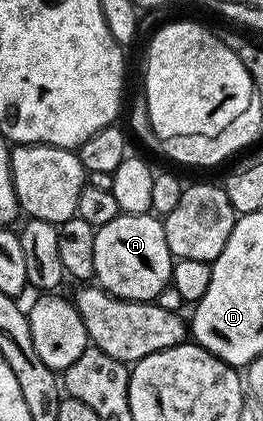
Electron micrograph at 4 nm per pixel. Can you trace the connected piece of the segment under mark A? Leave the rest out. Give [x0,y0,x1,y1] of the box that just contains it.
[92,214,175,301]

